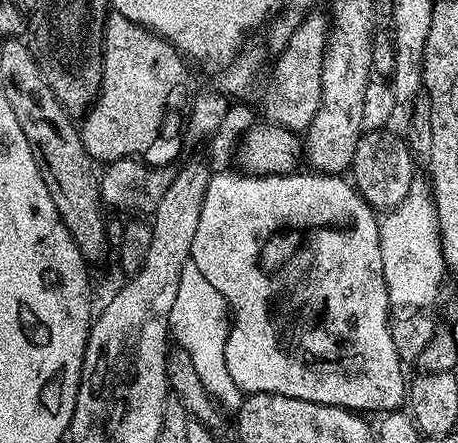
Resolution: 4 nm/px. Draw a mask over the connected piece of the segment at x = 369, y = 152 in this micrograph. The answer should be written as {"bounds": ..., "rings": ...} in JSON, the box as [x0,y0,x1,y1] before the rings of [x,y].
{"bounds":[349,129,416,211],"rings":[[[389,129],[368,130],[364,132],[355,149],[354,159],[349,171],[352,182],[362,194],[367,204],[379,211],[388,211],[399,206],[409,193],[416,178],[414,154],[408,142]]]}

